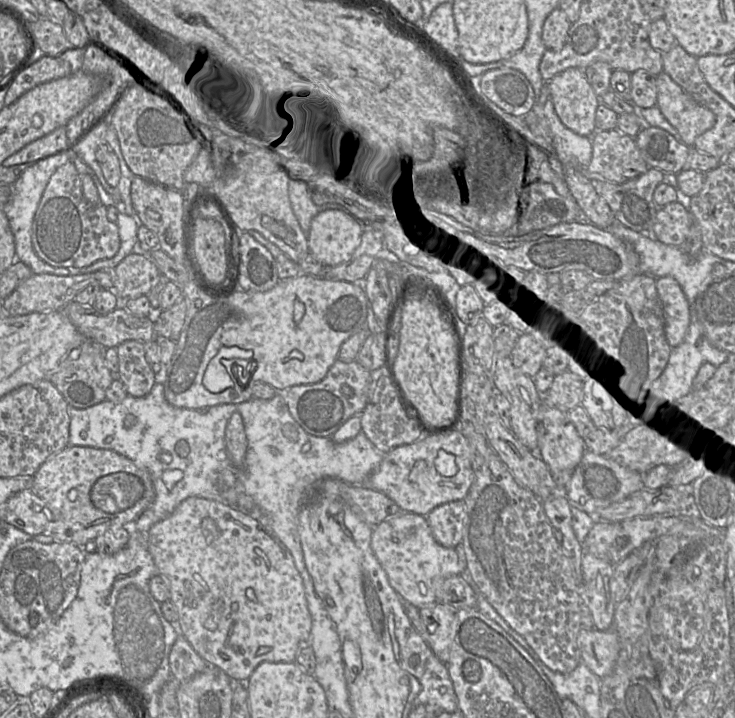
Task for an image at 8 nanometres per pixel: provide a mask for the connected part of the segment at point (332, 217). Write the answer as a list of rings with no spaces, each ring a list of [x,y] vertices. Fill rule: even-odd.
[[[343,207],[328,208],[312,219],[307,233],[309,251],[327,266],[348,261],[359,246],[365,223]]]

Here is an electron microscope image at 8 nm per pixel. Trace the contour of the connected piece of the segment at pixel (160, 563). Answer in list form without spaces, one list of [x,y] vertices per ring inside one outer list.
[[[189,497],[165,519],[155,523],[148,532],[148,549],[158,568],[170,585],[170,601],[176,607],[178,623],[184,637],[193,649],[207,662],[222,669],[231,679],[249,679],[256,667],[263,661],[296,662],[296,656],[305,644],[309,644],[312,619],[307,606],[303,580],[295,567],[293,557],[285,545],[269,529],[248,513],[214,500]]]

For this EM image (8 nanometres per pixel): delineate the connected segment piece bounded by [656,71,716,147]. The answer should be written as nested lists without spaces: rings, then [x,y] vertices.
[[[666,72],[656,76],[656,84],[656,106],[677,130],[680,140],[693,147],[696,138],[714,126],[715,114],[696,102]]]

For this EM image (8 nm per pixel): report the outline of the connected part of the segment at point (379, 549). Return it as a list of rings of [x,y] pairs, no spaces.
[[[409,512],[387,518],[373,528],[370,546],[386,572],[388,582],[403,601],[417,608],[437,602],[433,581],[440,577],[461,575],[466,569],[455,548],[446,548],[433,538],[426,516]]]

